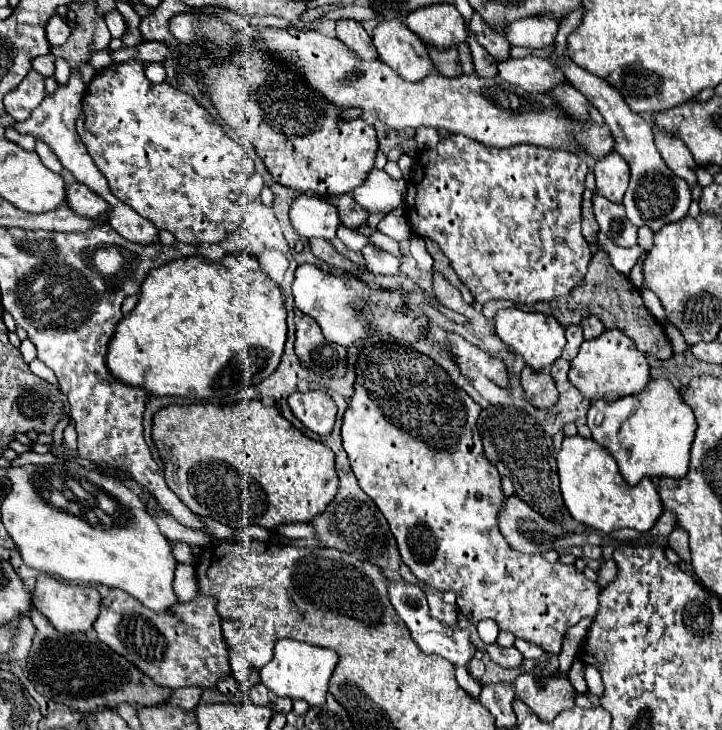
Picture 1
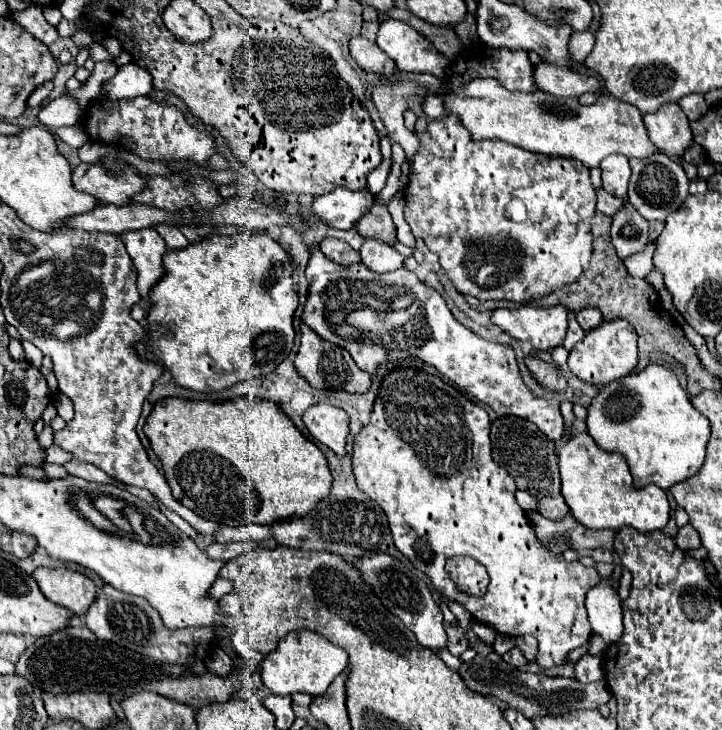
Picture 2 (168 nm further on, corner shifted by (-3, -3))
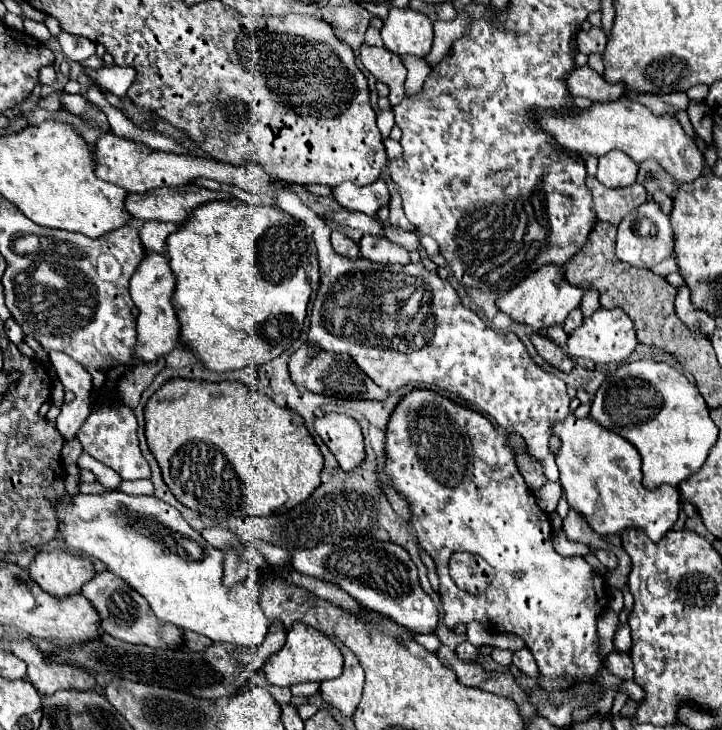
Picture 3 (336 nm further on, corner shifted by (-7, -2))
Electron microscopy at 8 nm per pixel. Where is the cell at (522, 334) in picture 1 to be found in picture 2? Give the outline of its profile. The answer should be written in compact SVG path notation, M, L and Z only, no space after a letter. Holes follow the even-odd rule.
M523 305L523 307L513 309L513 311L495 309L493 315L491 315L491 321L495 325L499 325L505 333L515 337L517 341L529 341L533 345L533 349L537 349L537 351L553 351L565 339L567 315L569 315L569 311L561 305L555 305L555 307L529 307L529 305Z

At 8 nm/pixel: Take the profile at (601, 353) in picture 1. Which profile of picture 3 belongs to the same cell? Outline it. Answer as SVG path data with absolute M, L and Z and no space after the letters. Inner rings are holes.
M599 308L591 318L585 318L579 330L575 334L569 334L567 338L567 352L575 358L591 358L595 364L611 364L611 362L623 362L631 356L631 352L637 346L635 328L631 318L619 310L619 308Z

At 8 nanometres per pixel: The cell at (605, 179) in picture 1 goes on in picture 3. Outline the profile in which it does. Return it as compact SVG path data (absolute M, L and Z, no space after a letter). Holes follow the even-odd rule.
M609 152L599 158L597 180L609 188L631 186L637 180L637 164L623 152Z

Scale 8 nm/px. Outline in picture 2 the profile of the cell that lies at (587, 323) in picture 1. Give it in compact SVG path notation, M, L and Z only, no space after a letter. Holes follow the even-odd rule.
M593 307L581 309L581 311L577 313L577 317L575 317L575 319L579 321L579 325L581 325L585 331L591 331L591 329L599 327L599 321L603 321L601 313L599 313L597 309L593 309Z

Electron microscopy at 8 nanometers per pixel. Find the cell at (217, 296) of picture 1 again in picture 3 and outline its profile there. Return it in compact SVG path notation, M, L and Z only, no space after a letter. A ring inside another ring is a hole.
M231 198L227 202L207 202L205 206L197 206L195 212L189 214L187 222L179 224L177 232L173 232L167 238L167 254L169 254L169 266L175 276L175 290L173 296L177 296L177 318L181 322L181 340L187 348L195 352L195 356L215 372L227 372L227 370L241 370L251 364L265 364L279 354L283 354L301 334L305 314L307 314L307 304L311 296L311 286L307 280L307 266L309 266L309 242L307 242L307 228L297 222L291 214L283 212L277 206L251 206L243 200Z

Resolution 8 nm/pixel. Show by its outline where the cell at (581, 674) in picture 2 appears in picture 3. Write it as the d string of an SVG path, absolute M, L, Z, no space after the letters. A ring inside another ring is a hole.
M611 652L605 660L605 668L623 680L633 680L633 674L635 674L631 666L631 656L621 652Z

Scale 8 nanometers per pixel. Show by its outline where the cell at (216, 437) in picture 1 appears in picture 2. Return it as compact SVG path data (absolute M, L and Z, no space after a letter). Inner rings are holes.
M247 395L225 403L211 403L167 397L155 403L145 423L145 435L151 441L153 453L163 463L163 473L175 499L199 517L221 525L271 525L283 519L295 519L307 515L331 491L331 473L321 449L305 439L275 403L265 399Z

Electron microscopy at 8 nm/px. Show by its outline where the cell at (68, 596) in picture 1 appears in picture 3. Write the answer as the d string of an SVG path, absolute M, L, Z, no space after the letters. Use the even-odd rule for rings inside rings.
M41 550L29 564L29 576L57 598L79 592L93 574L95 570L89 558L61 550Z

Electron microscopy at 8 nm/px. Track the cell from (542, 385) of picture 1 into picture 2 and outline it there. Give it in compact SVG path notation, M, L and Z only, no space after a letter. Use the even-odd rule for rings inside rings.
M525 357L525 365L541 387L545 387L549 391L565 391L567 379L555 365L549 365L535 357Z

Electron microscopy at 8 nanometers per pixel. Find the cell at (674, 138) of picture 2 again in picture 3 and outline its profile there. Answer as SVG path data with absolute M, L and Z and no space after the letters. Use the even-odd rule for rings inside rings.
M685 92L677 94L637 94L637 100L647 106L653 114L677 114L689 106Z

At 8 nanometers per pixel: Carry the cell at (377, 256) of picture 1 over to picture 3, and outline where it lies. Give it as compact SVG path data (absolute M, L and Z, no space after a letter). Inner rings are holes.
M363 234L359 250L363 258L377 264L409 264L409 252L387 238L375 238L371 234Z

